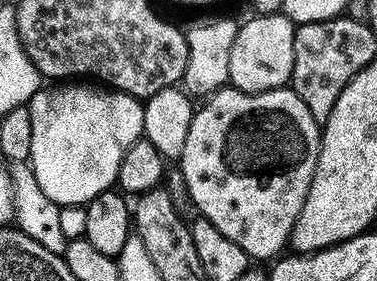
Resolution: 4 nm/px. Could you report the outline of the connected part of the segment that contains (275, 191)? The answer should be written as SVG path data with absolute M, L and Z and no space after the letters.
M222 87L204 103L206 105L202 109L200 106L194 112L190 130L187 133L187 141L184 144L183 153L179 160L183 178L186 179L187 191L190 193L196 212L200 216L206 217L211 223L215 223L215 227L219 227L219 231L223 231L223 235L227 235L227 239L231 239L231 243L239 243L244 256L257 263L268 262L282 252L280 249L284 245L288 246L290 244L295 219L299 219L299 211L303 211L303 203L307 199L307 191L311 187L311 179L315 175L315 167L321 150L322 126L313 118L311 111L307 111L307 103L303 103L303 99L299 99L299 95L289 87L272 89L262 93L244 93L232 87Z

